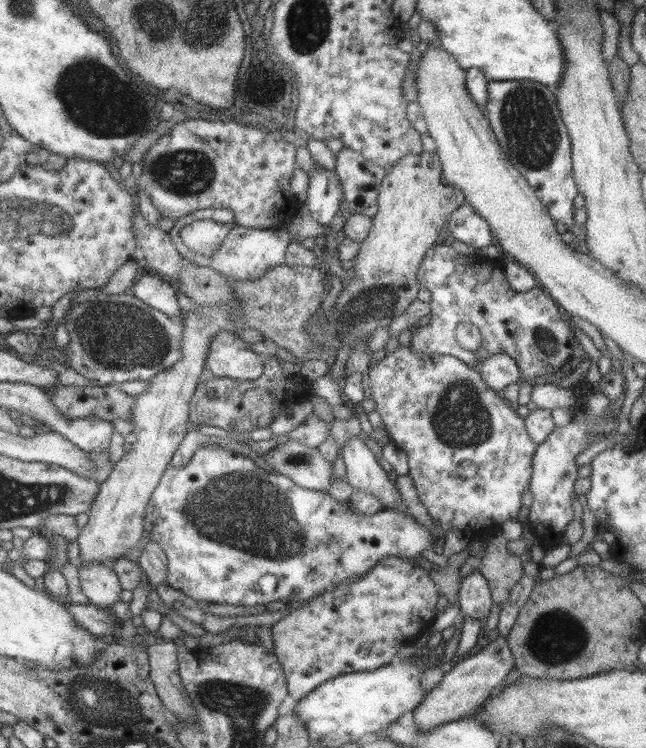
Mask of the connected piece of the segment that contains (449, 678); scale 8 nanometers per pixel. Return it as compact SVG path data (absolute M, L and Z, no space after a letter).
M498 636L489 641L474 655L467 655L453 663L449 671L443 673L441 680L427 690L423 700L412 710L412 721L421 731L427 731L439 724L452 720L472 718L473 713L487 700L493 688L511 670L513 657L506 636Z

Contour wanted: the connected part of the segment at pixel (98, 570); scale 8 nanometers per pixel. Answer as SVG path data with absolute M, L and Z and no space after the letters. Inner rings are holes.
M89 562L80 566L78 581L91 605L110 610L112 604L120 600L122 587L109 564Z

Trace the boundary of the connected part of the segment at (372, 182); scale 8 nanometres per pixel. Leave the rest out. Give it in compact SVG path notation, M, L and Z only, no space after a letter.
M343 147L335 155L333 173L341 183L345 207L351 213L375 216L379 184L386 170L363 158L359 152Z

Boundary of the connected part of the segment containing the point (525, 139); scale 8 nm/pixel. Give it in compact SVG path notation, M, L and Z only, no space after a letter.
M521 79L489 81L486 92L485 115L501 152L535 191L547 215L565 224L576 242L581 243L585 227L573 223L577 185L571 173L571 145L557 108L555 92L543 84Z

